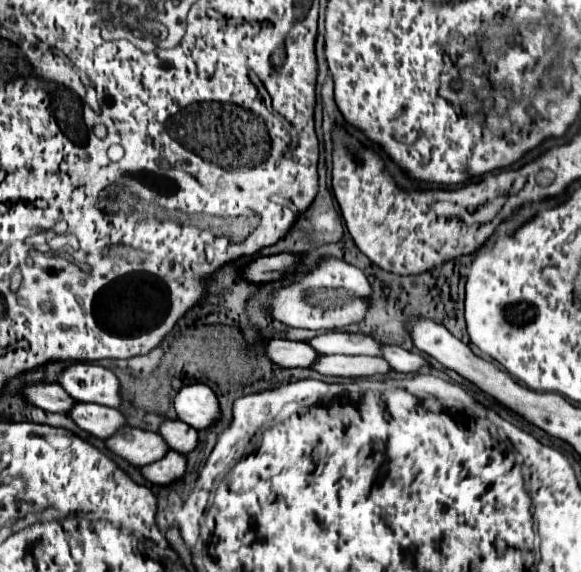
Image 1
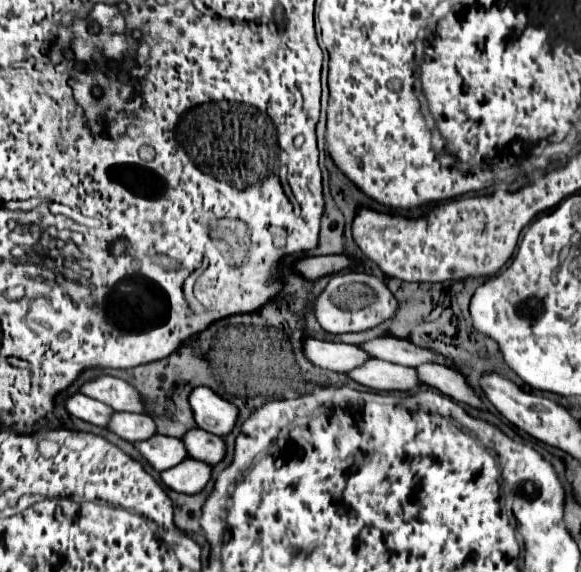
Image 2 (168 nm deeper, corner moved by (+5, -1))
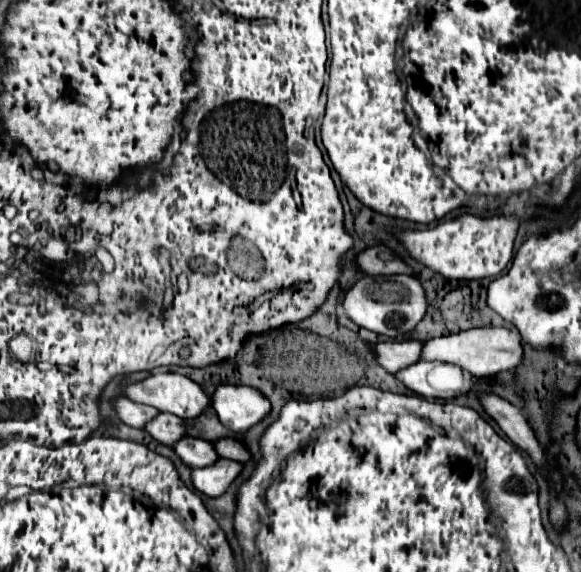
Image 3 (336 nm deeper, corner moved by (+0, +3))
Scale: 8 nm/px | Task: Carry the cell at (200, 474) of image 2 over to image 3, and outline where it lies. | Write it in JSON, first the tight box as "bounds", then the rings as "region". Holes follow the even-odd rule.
{"bounds":[192,458,242,498],"region":[[[220,458],[218,464],[214,464],[210,468],[192,470],[192,480],[194,480],[194,486],[202,494],[218,498],[230,488],[230,484],[240,476],[240,472],[242,472],[242,464],[240,462]]]}

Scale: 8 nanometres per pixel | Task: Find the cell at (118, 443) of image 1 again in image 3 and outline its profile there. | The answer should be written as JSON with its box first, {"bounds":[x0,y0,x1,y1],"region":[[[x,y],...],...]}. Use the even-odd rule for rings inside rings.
{"bounds":[172,438,218,468],"region":[[[182,438],[178,444],[172,446],[176,454],[190,466],[190,468],[204,468],[218,462],[218,452],[214,450],[214,444],[202,438]]]}

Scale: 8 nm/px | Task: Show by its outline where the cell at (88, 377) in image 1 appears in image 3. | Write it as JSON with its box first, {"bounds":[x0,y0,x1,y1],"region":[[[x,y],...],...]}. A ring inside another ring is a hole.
{"bounds":[126,372,212,418],"region":[[[176,372],[154,374],[142,382],[130,384],[126,388],[126,396],[134,402],[154,406],[160,412],[170,412],[180,418],[196,418],[212,404],[212,396],[208,396],[188,376]]]}

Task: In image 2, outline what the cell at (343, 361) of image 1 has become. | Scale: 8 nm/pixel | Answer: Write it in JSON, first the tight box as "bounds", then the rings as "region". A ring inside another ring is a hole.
{"bounds":[347,358,421,390],"region":[[[371,358],[363,366],[353,368],[351,372],[347,372],[347,376],[375,390],[413,390],[415,386],[421,384],[413,368],[383,362],[377,358]]]}

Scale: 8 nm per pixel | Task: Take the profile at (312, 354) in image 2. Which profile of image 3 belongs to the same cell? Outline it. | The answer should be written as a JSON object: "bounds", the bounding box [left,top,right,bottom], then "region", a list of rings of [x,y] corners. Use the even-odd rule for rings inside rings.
{"bounds":[374,340,424,372],"region":[[[406,340],[406,342],[380,342],[374,346],[376,360],[388,372],[400,372],[422,360],[424,342]]]}

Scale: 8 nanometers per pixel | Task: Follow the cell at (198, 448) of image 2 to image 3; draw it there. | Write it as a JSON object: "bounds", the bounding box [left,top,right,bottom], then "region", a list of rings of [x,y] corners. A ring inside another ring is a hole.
{"bounds":[214,438,252,464],"region":[[[222,438],[214,446],[216,446],[216,452],[222,458],[230,458],[230,460],[236,460],[236,462],[242,462],[242,464],[252,458],[250,450],[240,440],[234,440],[234,438]]]}

